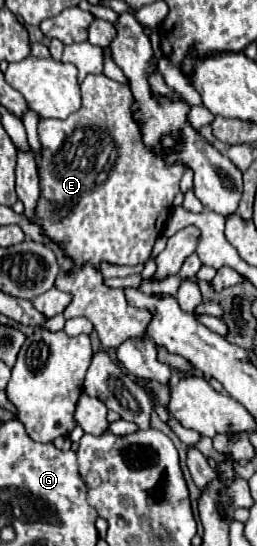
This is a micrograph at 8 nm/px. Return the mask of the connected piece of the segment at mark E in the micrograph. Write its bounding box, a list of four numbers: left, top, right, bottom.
[35,75,183,349]

